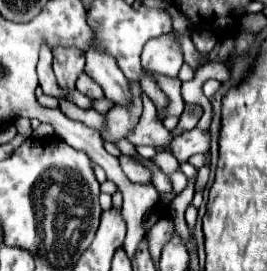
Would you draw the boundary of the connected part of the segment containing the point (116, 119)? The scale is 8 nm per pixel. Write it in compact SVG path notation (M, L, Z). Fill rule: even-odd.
M131 82L131 92L133 92L133 98L131 98L129 108L115 106L105 114L107 116L107 128L103 132L103 138L109 142L113 142L117 138L125 138L135 128L135 124L139 122L139 116L143 112L141 96L139 96L141 94L139 82Z

